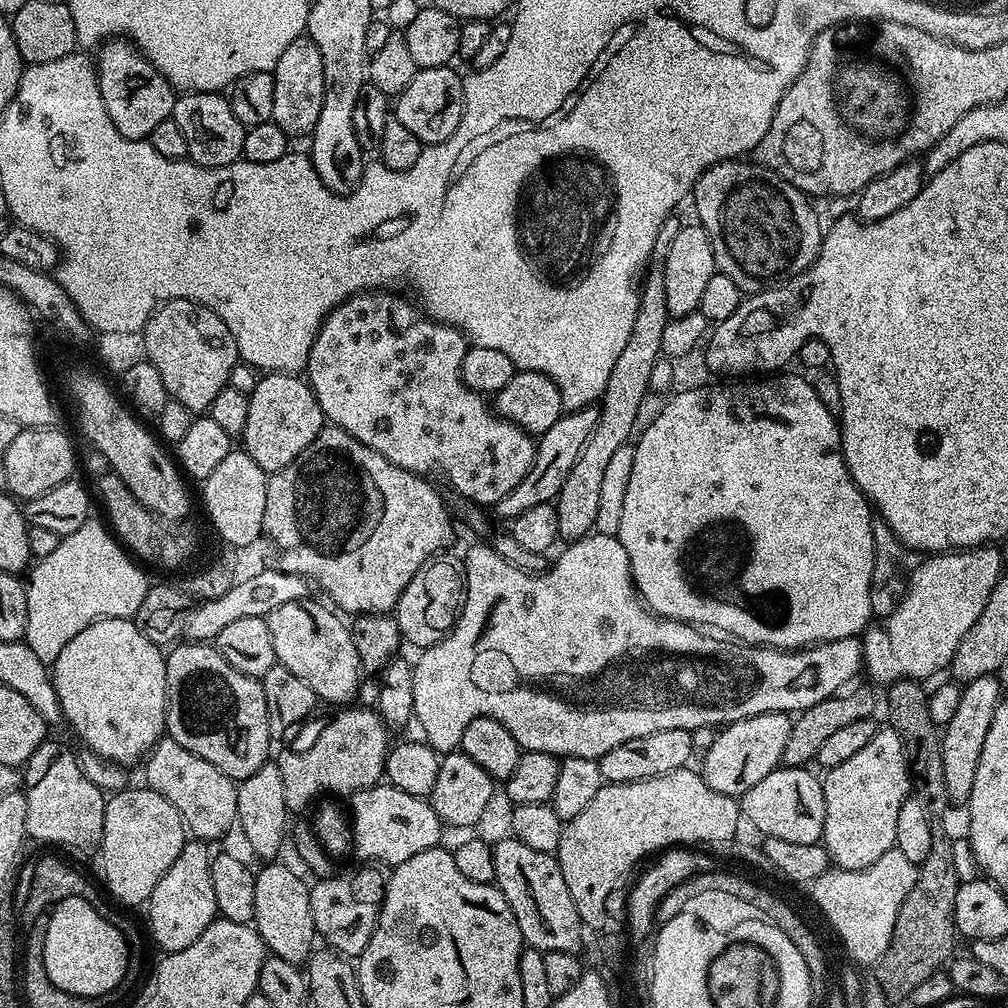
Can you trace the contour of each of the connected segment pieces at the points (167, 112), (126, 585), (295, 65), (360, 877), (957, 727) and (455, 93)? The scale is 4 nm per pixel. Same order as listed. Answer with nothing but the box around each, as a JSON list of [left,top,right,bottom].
[[98,38,177,140],[24,518,150,665],[271,35,326,138],[310,866,386,958],[940,675,1002,805],[395,66,464,145]]

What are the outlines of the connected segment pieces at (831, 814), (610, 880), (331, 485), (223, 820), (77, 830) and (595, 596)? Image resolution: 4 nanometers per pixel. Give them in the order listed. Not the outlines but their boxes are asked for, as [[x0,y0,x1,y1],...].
[[822,726,910,871],[555,766,742,928],[264,427,453,616],[143,738,238,842],[22,744,106,852],[412,534,864,760]]

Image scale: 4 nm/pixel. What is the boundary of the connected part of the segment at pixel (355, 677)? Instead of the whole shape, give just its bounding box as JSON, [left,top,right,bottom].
[266,598,362,706]

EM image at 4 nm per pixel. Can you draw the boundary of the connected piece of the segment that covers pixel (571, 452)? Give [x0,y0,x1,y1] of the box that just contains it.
[494,406,599,522]

